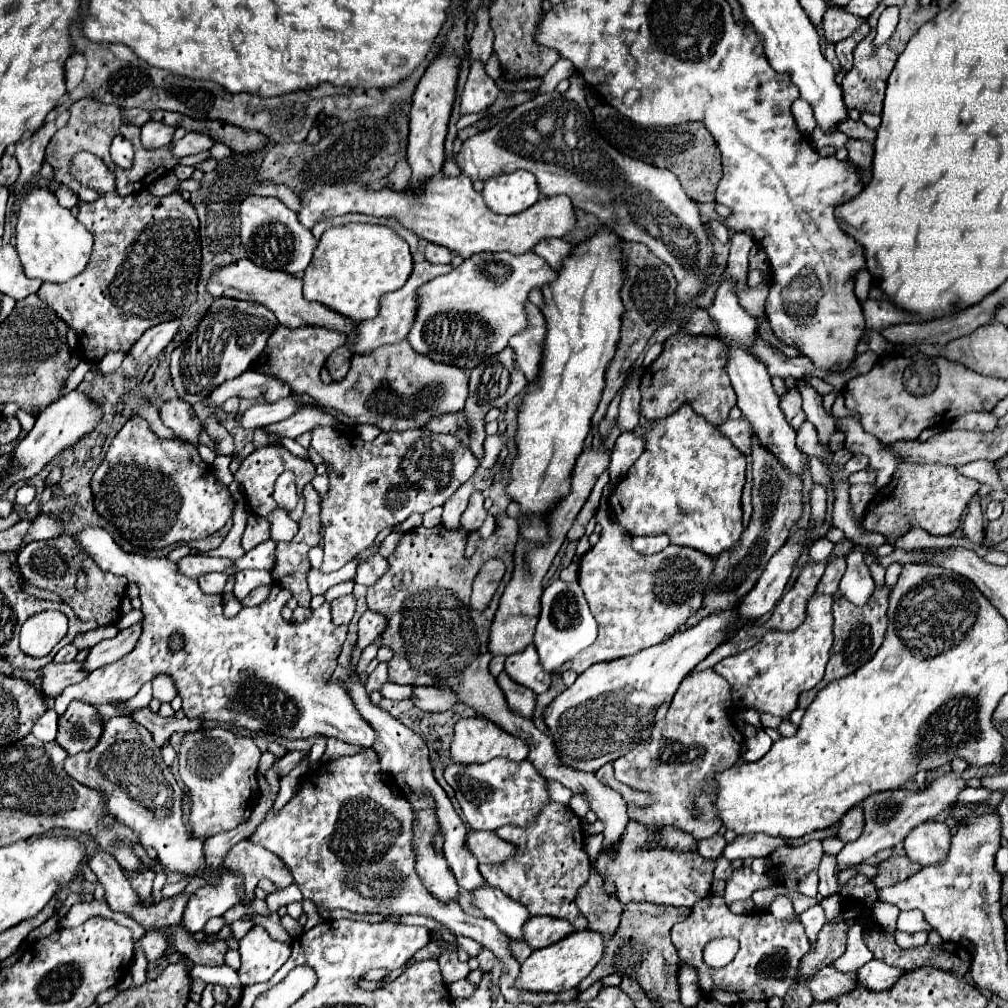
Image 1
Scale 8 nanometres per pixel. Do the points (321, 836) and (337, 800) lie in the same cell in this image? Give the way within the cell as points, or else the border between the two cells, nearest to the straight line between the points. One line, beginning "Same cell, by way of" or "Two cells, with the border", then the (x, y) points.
Same cell, by way of (331, 819)

